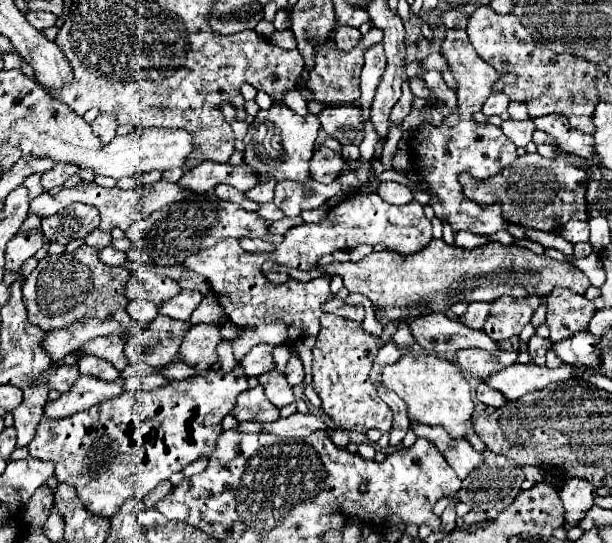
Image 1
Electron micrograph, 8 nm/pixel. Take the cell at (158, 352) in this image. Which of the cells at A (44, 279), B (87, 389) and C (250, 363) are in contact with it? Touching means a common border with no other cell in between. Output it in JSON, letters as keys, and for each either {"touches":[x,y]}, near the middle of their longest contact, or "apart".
{"A":{"touches":[135,334]},"B":"apart","C":"apart"}

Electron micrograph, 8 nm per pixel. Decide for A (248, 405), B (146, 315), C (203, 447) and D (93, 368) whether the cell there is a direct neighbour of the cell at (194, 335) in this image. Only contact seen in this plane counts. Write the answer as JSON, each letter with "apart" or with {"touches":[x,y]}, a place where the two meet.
{"A":"apart","B":"apart","C":{"touches":[204,371]},"D":"apart"}

